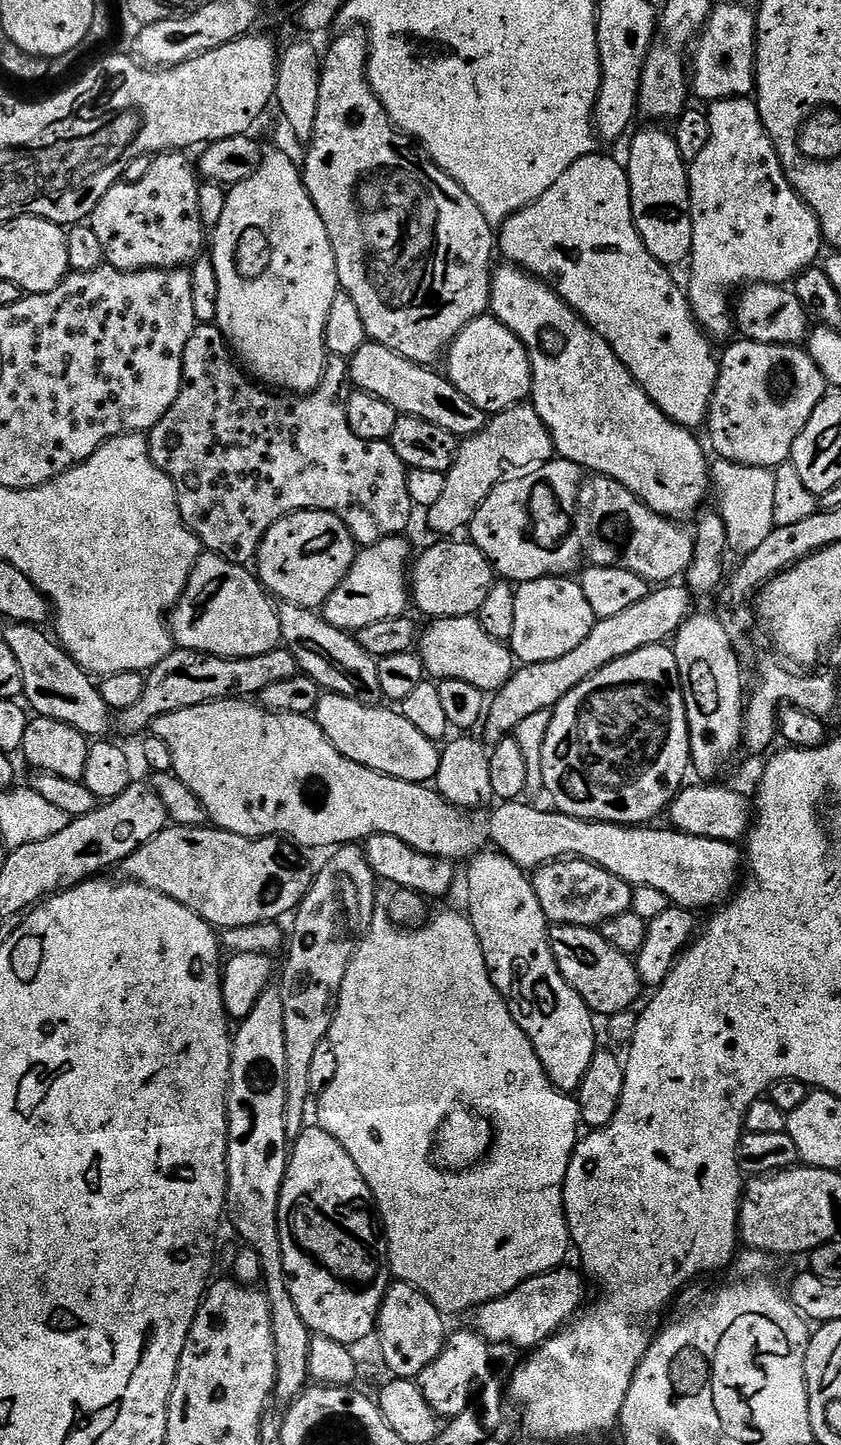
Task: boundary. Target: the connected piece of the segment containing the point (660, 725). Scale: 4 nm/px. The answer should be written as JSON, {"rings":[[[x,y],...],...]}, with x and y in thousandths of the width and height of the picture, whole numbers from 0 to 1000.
{"rings":[[[779,446],[772,448],[759,450],[754,453],[744,453],[744,455],[735,455],[725,458],[725,461],[717,462],[711,466],[697,469],[668,486],[663,486],[655,492],[656,499],[654,505],[649,505],[649,513],[644,516],[644,538],[646,547],[656,550],[662,560],[688,567],[706,567],[715,570],[746,570],[748,572],[766,572],[779,565],[788,565],[794,561],[794,557],[810,545],[815,545],[813,536],[820,534],[823,520],[820,519],[820,508],[818,507],[818,498],[816,497],[816,486],[813,485],[813,475],[806,464],[804,452],[790,446]]]}

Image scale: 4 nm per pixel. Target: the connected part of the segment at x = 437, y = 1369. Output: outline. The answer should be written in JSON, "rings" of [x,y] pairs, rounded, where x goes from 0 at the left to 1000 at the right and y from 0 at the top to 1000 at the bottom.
{"rings":[[[560,920],[542,922],[532,925],[530,932],[507,948],[497,954],[502,967],[511,970],[511,973],[524,981],[536,981],[549,979],[554,975],[560,974],[571,963],[577,958],[581,957],[585,949],[585,936],[580,928],[572,926],[568,922]]]}

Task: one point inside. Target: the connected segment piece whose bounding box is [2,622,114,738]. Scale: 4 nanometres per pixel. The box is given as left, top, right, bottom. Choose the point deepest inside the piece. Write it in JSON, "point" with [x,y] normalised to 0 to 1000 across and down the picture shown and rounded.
{"point":[65,475]}

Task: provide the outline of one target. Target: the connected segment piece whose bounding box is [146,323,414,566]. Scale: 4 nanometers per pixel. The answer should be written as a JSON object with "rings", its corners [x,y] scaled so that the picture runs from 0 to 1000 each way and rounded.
{"rings":[[[234,224],[231,231],[226,231],[226,237],[221,237],[216,262],[219,264],[207,281],[202,281],[202,284],[193,289],[193,292],[188,292],[188,295],[183,295],[181,298],[175,300],[174,304],[181,319],[191,325],[200,327],[200,329],[207,334],[212,350],[221,364],[237,372],[239,377],[246,381],[269,386],[279,390],[298,391],[304,387],[304,382],[314,374],[314,370],[335,358],[347,357],[352,354],[391,354],[402,358],[407,358],[407,361],[416,367],[416,370],[423,374],[424,377],[428,378],[448,376],[465,371],[484,369],[485,362],[490,360],[490,354],[492,355],[492,349],[485,338],[488,325],[480,322],[478,317],[473,317],[473,314],[468,314],[463,305],[435,306],[430,303],[426,303],[426,300],[421,300],[421,298],[416,298],[416,292],[411,289],[411,271],[409,271],[409,265],[413,266],[416,263],[415,247],[391,246],[383,264],[372,271],[365,273],[329,273],[327,271],[315,270],[308,265],[296,262],[291,255],[278,248],[278,244],[271,240],[271,236],[268,235],[256,224]]]}

